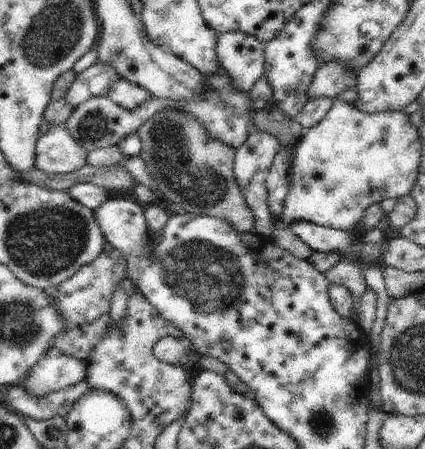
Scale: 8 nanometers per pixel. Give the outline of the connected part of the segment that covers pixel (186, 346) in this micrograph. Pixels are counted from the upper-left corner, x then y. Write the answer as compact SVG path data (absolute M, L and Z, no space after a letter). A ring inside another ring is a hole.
M172 336L164 337L154 345L153 354L165 363L186 365L188 371L193 373L190 383L195 381L195 377L199 372L198 359L201 355L194 349L190 339L186 339L186 337L182 337L182 339L176 339ZM194 365L197 365L197 368L194 368Z

